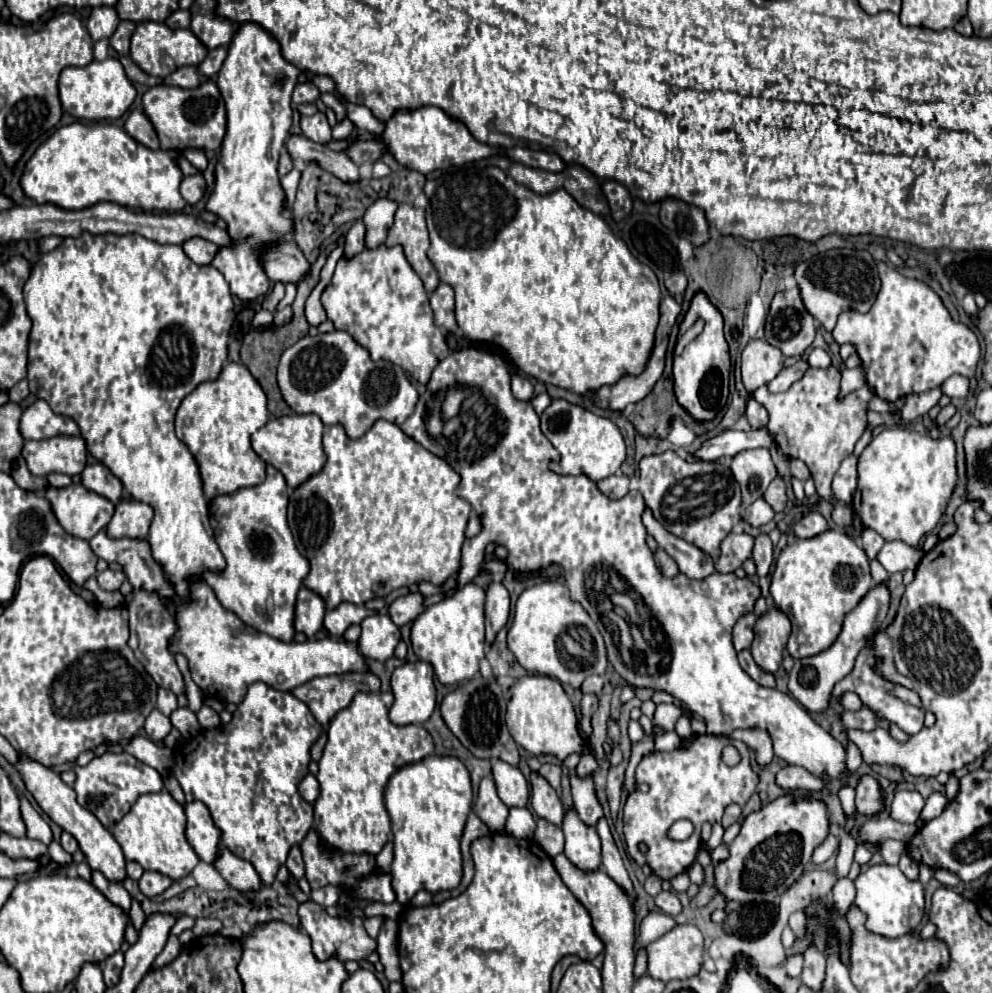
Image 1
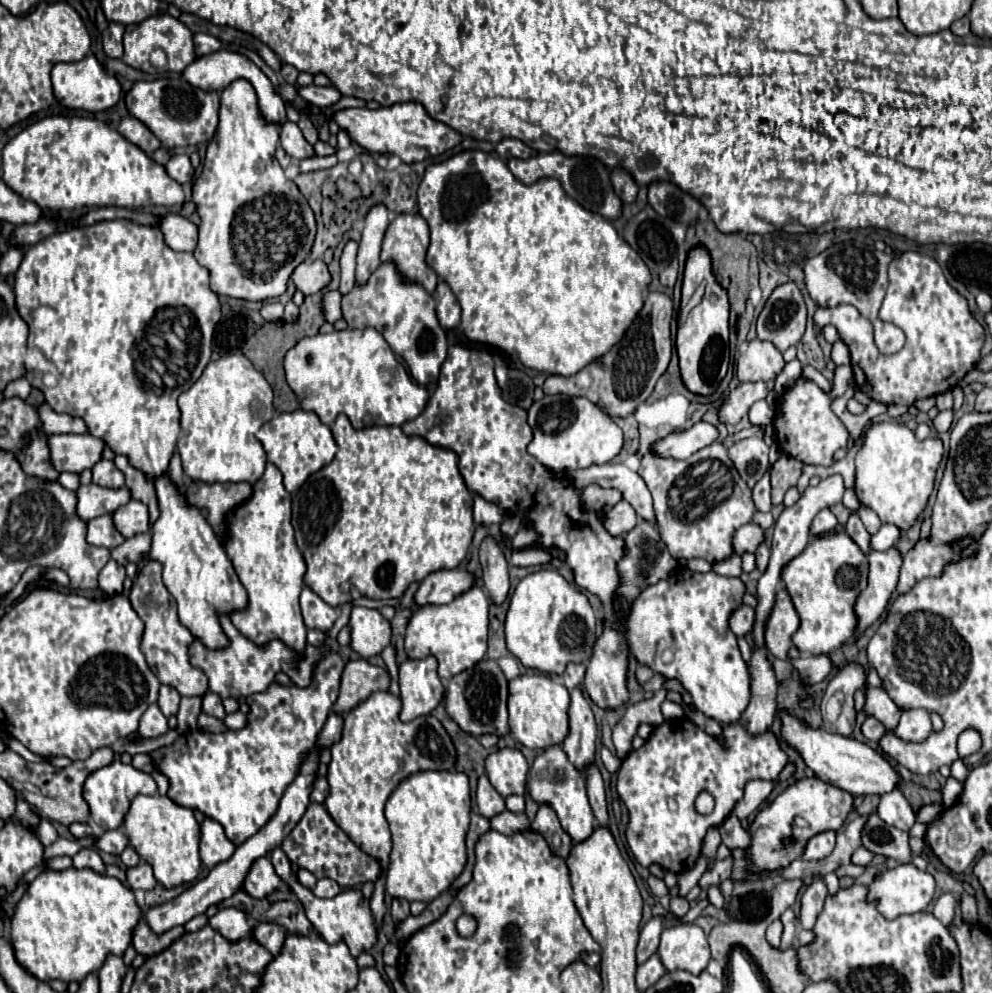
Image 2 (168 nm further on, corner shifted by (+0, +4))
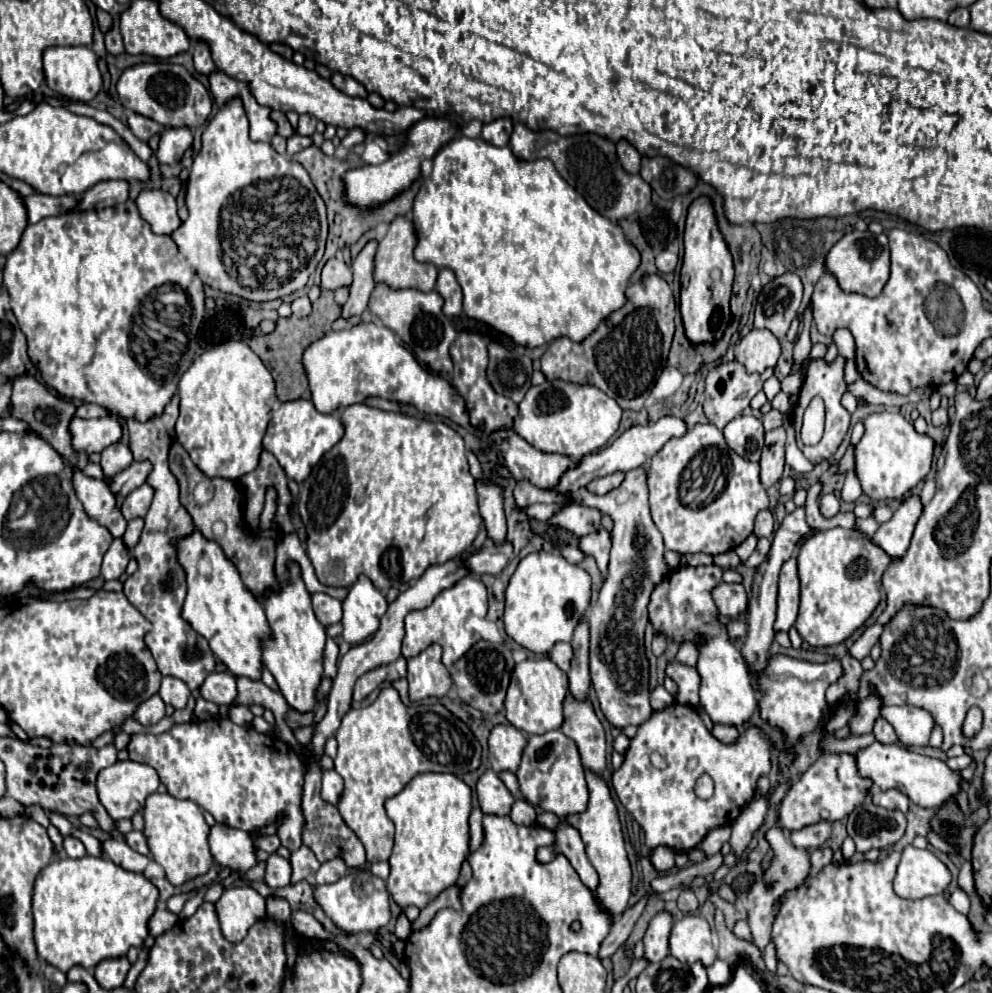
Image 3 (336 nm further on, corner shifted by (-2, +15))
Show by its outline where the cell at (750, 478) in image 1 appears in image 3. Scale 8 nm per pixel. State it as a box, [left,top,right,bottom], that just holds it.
[724,415,764,461]

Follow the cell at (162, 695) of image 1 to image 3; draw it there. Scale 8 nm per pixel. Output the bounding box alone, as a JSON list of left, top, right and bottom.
[158,677,190,709]

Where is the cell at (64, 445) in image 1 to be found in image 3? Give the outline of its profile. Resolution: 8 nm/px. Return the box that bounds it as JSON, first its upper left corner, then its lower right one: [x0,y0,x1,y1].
[70,417,122,453]

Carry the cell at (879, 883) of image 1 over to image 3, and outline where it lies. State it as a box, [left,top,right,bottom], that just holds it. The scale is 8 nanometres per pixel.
[894,845,950,899]

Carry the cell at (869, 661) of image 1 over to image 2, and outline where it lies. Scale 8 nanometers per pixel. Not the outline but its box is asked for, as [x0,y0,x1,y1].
[894,708,932,742]

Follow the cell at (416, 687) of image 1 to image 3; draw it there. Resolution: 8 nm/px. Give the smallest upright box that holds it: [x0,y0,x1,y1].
[408,645,450,701]

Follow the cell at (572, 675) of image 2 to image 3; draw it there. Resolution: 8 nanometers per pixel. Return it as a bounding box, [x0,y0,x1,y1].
[548,643,574,673]

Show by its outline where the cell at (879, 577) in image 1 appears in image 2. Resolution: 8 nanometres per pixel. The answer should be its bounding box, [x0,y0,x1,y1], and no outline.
[846,512,872,554]

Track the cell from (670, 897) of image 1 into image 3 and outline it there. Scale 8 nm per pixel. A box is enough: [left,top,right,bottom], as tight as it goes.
[678,889,698,913]

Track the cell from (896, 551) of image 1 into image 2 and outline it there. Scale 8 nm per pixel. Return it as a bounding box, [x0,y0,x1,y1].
[870,524,900,552]

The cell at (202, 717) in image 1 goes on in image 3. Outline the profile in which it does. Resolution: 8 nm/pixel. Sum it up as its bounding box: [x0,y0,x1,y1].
[200,673,236,705]

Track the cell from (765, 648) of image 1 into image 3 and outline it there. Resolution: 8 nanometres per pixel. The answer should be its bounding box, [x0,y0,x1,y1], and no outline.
[774,557,798,631]

